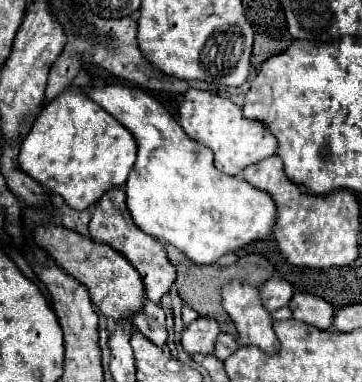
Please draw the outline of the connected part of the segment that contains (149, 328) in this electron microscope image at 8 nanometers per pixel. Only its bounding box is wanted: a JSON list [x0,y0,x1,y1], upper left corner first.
[132,302,168,348]

